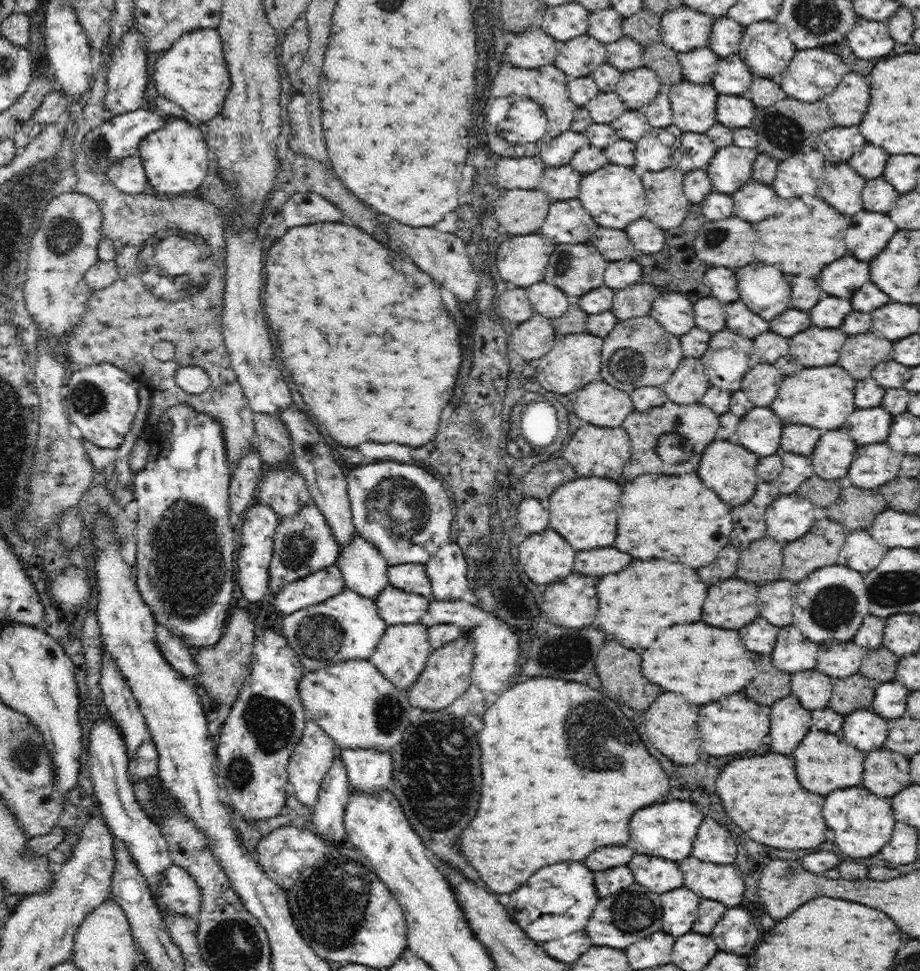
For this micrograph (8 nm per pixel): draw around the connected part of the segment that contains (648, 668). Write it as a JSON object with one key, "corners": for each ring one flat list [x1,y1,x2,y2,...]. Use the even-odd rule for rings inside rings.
{"corners":[[702,620,686,626,672,626,660,632,656,642,642,652,642,672,650,682,660,684,664,690,688,694,692,704,708,704,722,696,740,692,752,680,754,662,744,648,736,630,724,630,704,624]]}

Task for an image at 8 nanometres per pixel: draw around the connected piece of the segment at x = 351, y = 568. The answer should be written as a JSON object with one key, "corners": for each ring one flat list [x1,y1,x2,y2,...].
{"corners":[[359,532,341,550,335,566,341,570,345,587,370,600,389,586,388,566,375,545]]}

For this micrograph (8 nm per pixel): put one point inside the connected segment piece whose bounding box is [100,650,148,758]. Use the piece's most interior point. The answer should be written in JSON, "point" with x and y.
{"point":[119,701]}

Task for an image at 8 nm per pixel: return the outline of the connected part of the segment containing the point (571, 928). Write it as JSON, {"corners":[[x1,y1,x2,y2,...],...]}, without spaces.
{"corners":[[570,860,540,868,522,888,510,894,506,910,532,940,542,943,582,930,599,900,594,888,594,872,582,862]]}

